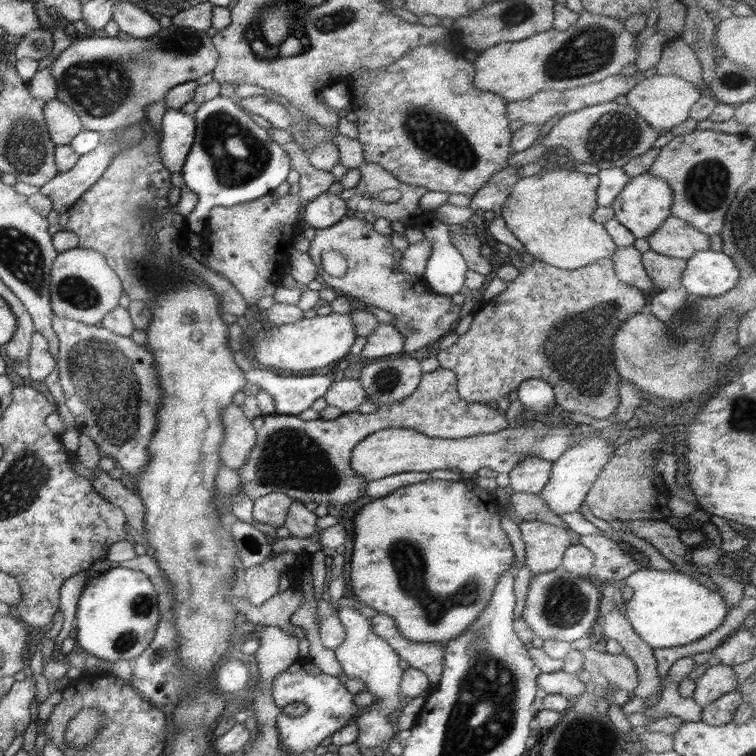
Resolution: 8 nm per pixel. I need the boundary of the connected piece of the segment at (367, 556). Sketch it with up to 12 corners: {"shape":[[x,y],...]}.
{"shape":[[467,482],[353,518],[352,595],[445,645],[514,564]]}

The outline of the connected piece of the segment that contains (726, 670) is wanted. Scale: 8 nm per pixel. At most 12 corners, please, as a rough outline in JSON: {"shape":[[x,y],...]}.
{"shape":[[732,666],[708,667],[694,680],[699,706],[738,685]]}

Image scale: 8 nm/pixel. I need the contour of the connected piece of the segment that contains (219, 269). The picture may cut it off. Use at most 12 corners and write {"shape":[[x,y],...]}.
{"shape":[[297,195],[210,208],[205,266],[249,305],[287,266]]}

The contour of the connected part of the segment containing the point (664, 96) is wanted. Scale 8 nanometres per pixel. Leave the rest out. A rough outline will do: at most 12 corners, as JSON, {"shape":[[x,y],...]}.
{"shape":[[653,75],[625,95],[658,134],[681,124],[702,91]]}

